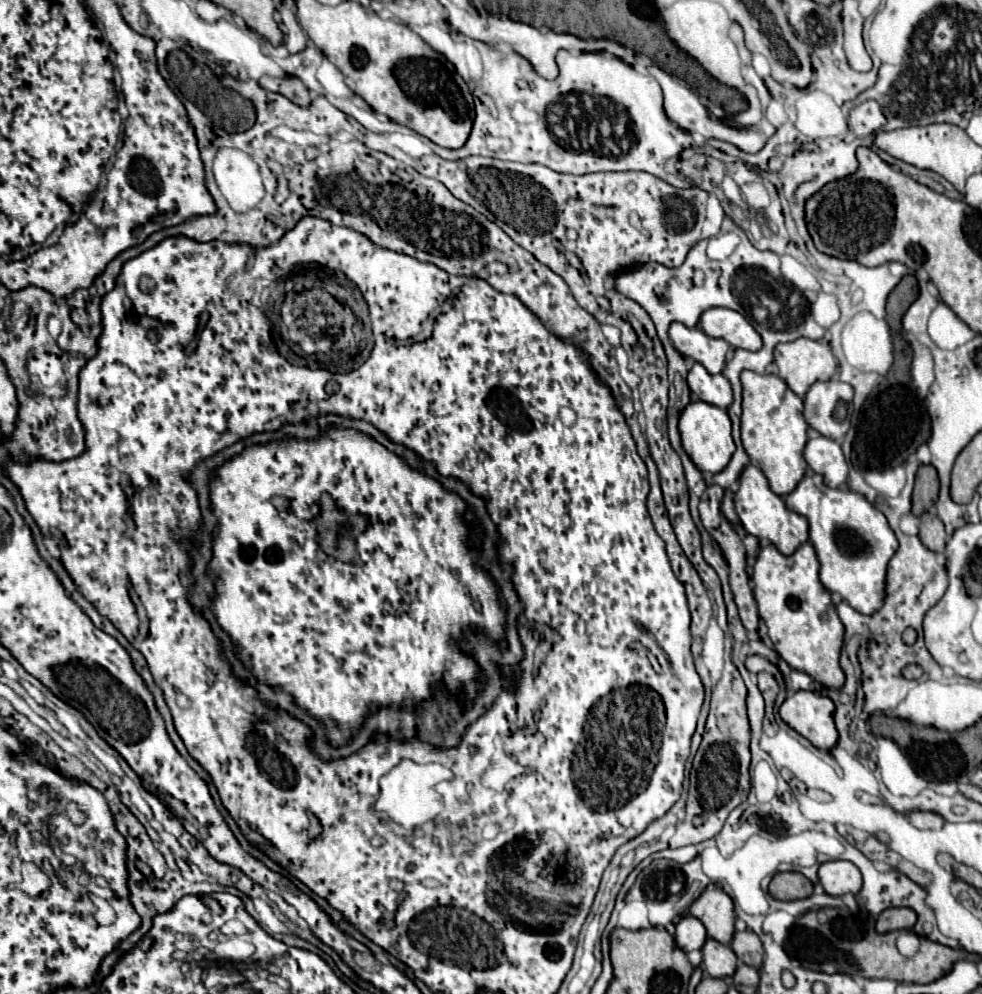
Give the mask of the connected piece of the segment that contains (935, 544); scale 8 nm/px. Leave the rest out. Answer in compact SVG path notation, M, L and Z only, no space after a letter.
M924 512L920 516L920 540L922 544L932 550L932 552L944 552L946 546L946 530L944 524L938 516L932 516L928 512Z

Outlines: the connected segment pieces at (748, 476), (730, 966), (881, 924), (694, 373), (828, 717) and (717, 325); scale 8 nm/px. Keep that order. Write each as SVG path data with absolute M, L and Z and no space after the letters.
M750 464L744 468L740 476L740 488L734 496L734 504L736 504L738 518L742 526L746 528L746 532L750 532L756 538L770 540L784 556L790 556L800 544L808 540L808 520L786 508L784 500L770 490L768 480L758 466Z
M712 938L706 940L706 944L702 946L702 968L710 976L714 976L714 978L732 976L736 966L738 966L738 958L730 946L720 944Z
M888 908L876 920L878 932L892 932L892 930L912 930L916 924L916 914L910 908Z
M694 364L688 372L688 386L702 402L718 408L728 408L732 404L730 382L722 374L708 374L702 364Z
M798 690L780 706L782 720L808 738L816 748L830 750L838 742L834 726L834 702L828 696L818 696L810 690Z
M708 308L700 316L702 330L712 338L722 338L734 348L760 350L762 338L748 320L730 308Z

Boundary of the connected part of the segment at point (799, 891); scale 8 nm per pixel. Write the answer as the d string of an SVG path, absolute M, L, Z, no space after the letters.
M780 872L772 878L768 894L776 900L800 900L812 896L812 882L798 872Z

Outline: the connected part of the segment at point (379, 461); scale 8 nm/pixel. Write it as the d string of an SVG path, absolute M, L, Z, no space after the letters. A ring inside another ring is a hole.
M332 428L326 430L318 440L296 440L290 438L286 442L268 442L244 448L242 454L234 456L234 460L228 460L224 466L218 468L218 476L210 482L210 500L214 506L214 512L220 520L218 536L214 544L214 558L208 566L208 572L214 576L216 584L216 598L214 598L214 616L218 624L230 634L238 648L238 658L248 664L258 678L258 682L264 682L268 686L282 686L288 694L296 698L296 704L304 710L308 710L314 718L318 718L328 732L328 738L332 744L342 746L350 740L350 736L357 734L366 714L366 708L370 704L406 704L414 706L416 700L430 698L430 684L436 680L444 680L448 690L456 696L462 696L462 686L466 688L466 696L472 700L478 694L478 664L456 650L456 640L460 638L464 628L480 626L490 638L500 640L504 638L504 608L498 602L496 586L490 582L490 578L476 566L476 552L468 550L466 538L470 530L460 520L460 514L466 510L466 504L456 496L446 492L434 478L420 474L412 470L400 456L386 450L382 444L374 442L372 438L364 436L356 430L344 430L344 428ZM330 494L336 508L342 510L346 516L366 516L368 526L354 538L354 554L350 560L342 562L338 558L332 558L322 552L320 548L320 536L318 528L314 524L314 518L320 516L318 500ZM270 498L286 498L288 508L278 510ZM400 602L408 606L408 612L398 614Z

